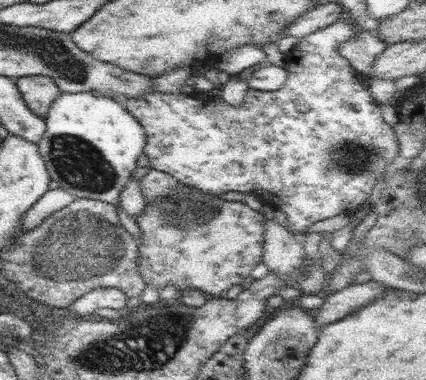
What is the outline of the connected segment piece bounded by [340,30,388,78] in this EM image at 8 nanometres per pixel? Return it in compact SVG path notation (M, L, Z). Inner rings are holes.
M360 30L360 33L356 33L356 37L340 45L340 54L352 64L358 73L368 78L371 75L372 63L376 55L386 50L386 47L388 44L373 36L370 31Z

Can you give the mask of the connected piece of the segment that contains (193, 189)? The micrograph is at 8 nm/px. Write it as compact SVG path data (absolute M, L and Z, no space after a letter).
M186 185L186 190L186 194L172 191L168 197L158 197L156 201L147 203L139 218L135 218L142 232L142 240L137 241L140 252L138 272L147 286L160 291L172 284L178 291L194 288L210 297L222 297L232 286L242 284L254 267L262 262L267 220L261 212L252 210L246 203L224 200L220 195L208 193L194 185Z

